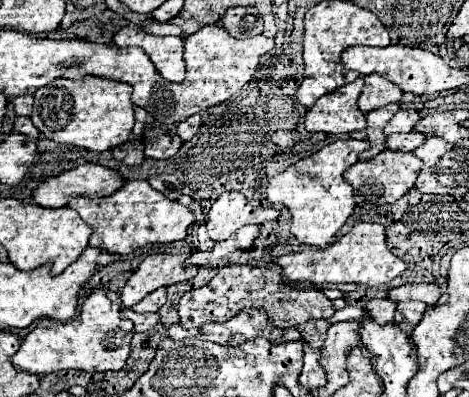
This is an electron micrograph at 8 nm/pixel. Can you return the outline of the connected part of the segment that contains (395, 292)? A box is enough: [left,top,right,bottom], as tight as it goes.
[387,283,441,307]

